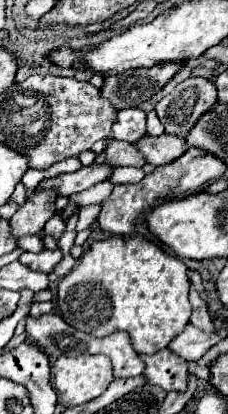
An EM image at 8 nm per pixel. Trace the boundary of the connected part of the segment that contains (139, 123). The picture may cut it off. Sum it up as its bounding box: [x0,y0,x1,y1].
[113,108,145,144]

